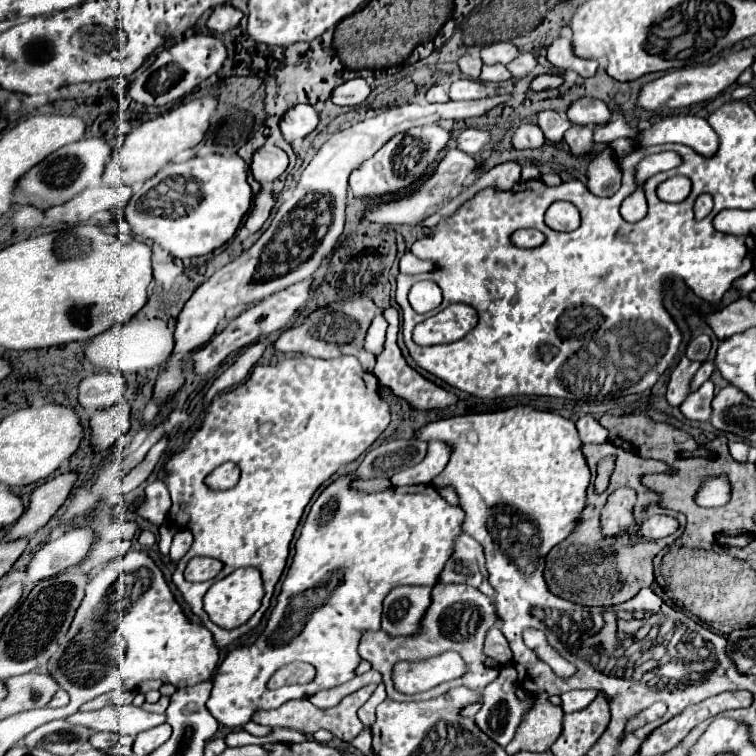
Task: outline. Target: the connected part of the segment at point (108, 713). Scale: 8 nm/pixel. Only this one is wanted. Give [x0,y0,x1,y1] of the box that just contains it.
[68,707,118,733]

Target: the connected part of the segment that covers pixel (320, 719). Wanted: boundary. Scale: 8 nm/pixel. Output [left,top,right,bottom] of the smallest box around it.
[252,689,368,741]

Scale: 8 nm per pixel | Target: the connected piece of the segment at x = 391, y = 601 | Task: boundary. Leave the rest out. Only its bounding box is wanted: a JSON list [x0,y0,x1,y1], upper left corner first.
[382,587,430,635]

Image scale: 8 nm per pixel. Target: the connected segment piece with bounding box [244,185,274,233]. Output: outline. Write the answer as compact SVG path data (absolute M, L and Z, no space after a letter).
M262 185L262 189L258 191L258 195L254 199L254 207L252 207L252 211L250 211L248 221L246 221L244 227L250 233L256 233L264 225L264 221L268 219L272 207L274 207L274 191L272 191L272 187Z

